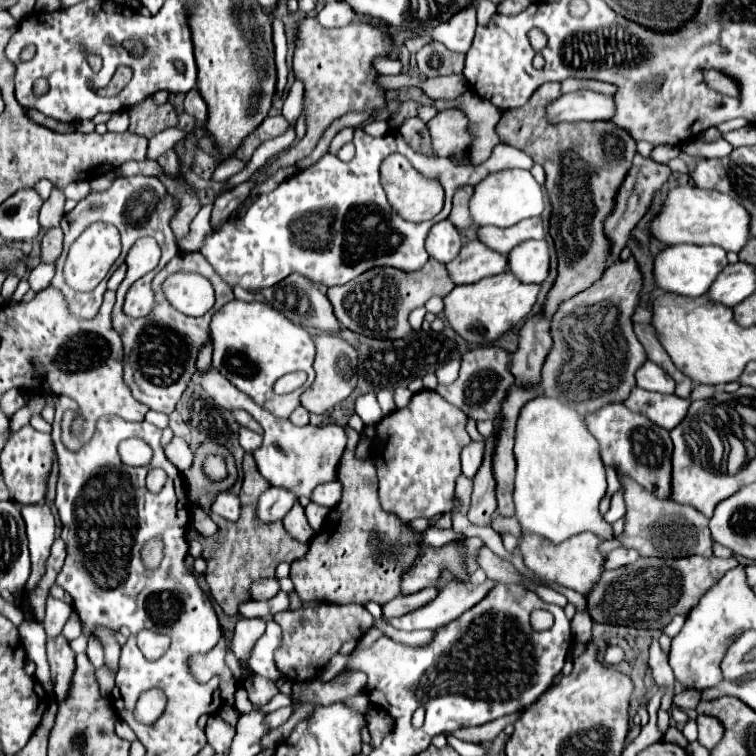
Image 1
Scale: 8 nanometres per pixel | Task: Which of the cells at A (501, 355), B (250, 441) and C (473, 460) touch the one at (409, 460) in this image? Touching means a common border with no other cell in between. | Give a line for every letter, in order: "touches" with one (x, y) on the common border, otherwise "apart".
A: touches (450, 403)
B: apart
C: touches (460, 457)

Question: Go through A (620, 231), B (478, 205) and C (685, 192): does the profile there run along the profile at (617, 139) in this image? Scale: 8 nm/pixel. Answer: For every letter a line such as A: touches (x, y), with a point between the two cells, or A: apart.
A: touches (610, 209)
B: touches (545, 193)
C: apart

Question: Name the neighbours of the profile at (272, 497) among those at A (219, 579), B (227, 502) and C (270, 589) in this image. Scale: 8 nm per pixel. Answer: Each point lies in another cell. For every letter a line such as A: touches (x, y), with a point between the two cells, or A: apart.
A: touches (257, 506)
B: apart
C: apart

